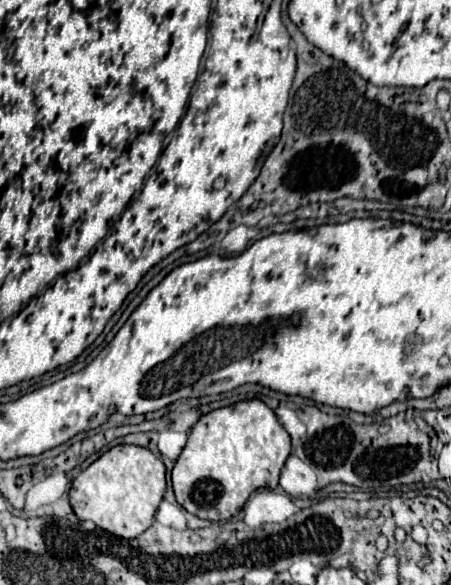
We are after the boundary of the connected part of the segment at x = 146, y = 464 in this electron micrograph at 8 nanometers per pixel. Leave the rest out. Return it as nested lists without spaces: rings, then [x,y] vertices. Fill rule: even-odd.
[[[122,444],[104,452],[96,462],[92,462],[72,480],[70,504],[80,520],[92,520],[96,526],[120,538],[138,538],[146,528],[152,526],[164,492],[164,462],[148,448]]]

